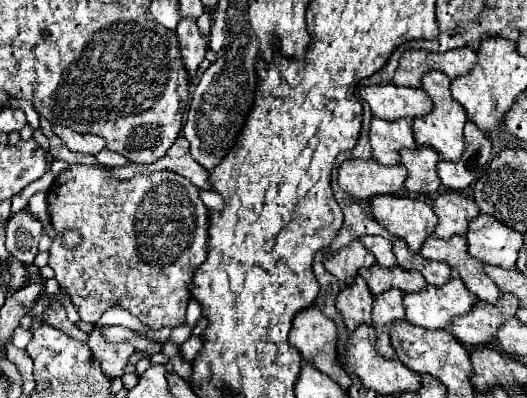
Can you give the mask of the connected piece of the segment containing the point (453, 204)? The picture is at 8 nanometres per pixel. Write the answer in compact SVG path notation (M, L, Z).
M445 192L437 196L437 200L433 202L433 210L439 216L435 234L441 240L449 240L455 234L461 234L461 236L467 234L469 218L477 218L481 214L479 206L473 200L459 196L455 192Z

